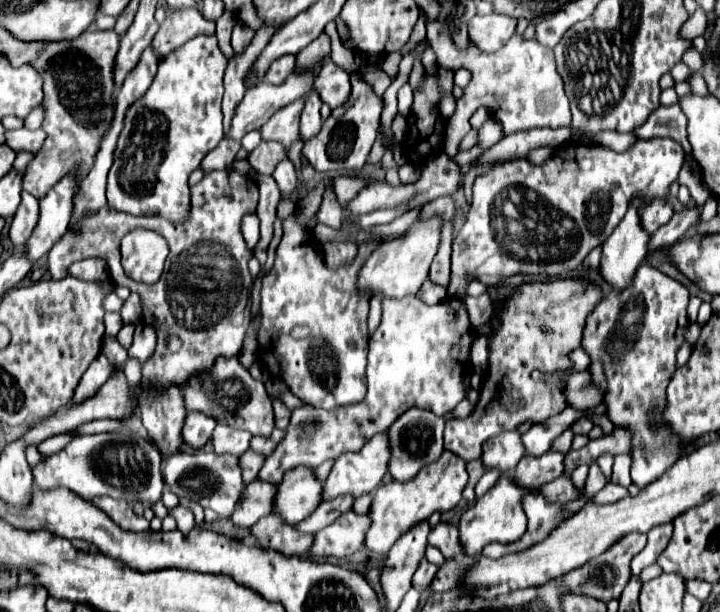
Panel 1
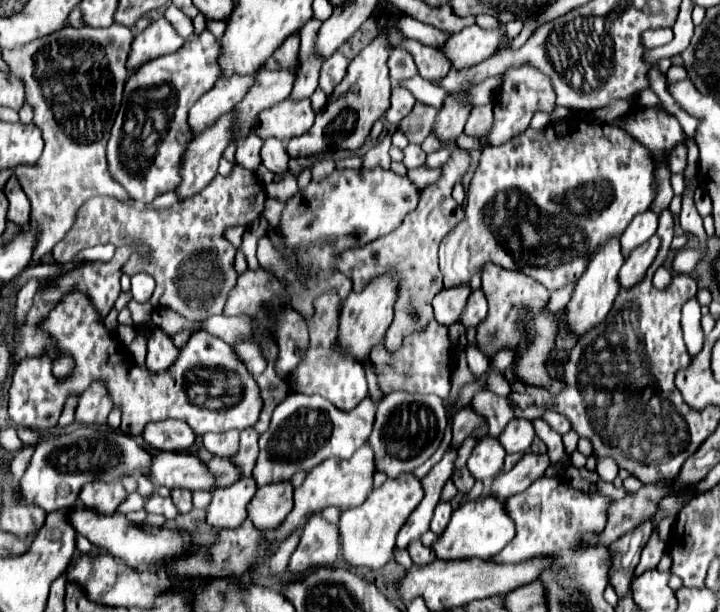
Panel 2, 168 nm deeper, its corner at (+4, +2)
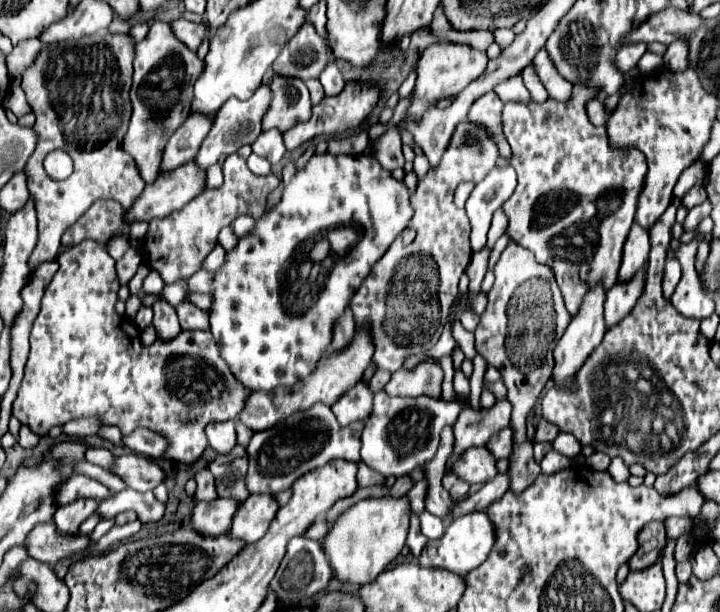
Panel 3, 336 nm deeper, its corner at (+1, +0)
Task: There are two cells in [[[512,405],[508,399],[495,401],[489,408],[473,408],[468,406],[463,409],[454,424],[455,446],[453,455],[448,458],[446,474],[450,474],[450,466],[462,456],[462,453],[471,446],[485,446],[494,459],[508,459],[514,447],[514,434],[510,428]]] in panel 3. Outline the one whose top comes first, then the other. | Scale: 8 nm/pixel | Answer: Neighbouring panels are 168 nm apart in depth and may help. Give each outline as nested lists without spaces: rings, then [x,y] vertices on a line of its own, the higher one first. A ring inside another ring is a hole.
[[[508,399],[495,401],[489,408],[463,409],[454,424],[455,446],[453,455],[448,458],[446,474],[450,474],[450,466],[471,446],[484,446],[492,434],[500,429],[510,427],[512,405]]]
[[[510,427],[500,429],[499,432],[492,434],[484,445],[494,459],[508,459],[514,447],[514,434]]]

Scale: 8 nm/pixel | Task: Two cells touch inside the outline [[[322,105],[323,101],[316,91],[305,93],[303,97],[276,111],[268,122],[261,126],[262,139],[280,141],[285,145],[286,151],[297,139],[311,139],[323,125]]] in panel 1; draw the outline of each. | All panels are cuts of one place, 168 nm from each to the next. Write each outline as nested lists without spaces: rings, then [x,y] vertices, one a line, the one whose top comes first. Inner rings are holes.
[[[311,90],[300,116],[300,139],[307,141],[307,139],[316,136],[320,131],[323,125],[323,117],[321,116],[322,105],[323,101],[320,100],[320,95],[316,91]]]
[[[305,93],[303,97],[299,97],[296,101],[276,111],[268,122],[261,126],[262,139],[280,141],[285,145],[286,151],[291,147],[292,142],[300,139],[299,122],[307,97],[309,97],[309,93]]]

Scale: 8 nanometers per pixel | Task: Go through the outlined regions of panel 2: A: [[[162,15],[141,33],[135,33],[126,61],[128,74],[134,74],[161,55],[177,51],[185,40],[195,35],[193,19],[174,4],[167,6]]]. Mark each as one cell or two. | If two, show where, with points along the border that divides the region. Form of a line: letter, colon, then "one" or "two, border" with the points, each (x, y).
A: two, border (162, 18), (173, 28), (184, 40)

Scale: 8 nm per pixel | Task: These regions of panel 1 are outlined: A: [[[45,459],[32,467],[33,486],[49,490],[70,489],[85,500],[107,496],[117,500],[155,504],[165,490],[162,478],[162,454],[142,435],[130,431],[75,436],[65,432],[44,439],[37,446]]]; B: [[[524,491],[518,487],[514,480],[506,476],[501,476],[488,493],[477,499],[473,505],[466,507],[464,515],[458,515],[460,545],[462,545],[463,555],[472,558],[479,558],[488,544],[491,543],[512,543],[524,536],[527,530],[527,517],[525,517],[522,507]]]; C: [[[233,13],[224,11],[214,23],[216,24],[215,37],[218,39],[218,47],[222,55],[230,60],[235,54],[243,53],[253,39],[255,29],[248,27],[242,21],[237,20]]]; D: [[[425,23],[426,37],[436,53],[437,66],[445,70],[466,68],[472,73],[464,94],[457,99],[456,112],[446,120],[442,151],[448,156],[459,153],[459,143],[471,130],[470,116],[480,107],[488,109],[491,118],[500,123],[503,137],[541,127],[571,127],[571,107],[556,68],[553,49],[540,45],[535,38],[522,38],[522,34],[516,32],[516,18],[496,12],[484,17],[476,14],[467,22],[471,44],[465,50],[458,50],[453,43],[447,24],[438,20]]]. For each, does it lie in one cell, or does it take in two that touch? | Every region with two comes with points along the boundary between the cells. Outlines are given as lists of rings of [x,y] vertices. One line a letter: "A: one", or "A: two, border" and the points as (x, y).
A: two, border (74, 435), (61, 448), (45, 456)
B: one
C: two, border (237, 20), (230, 34), (230, 45), (235, 53)
D: two, border (515, 31), (499, 49), (492, 52), (485, 52), (473, 43), (471, 44)

